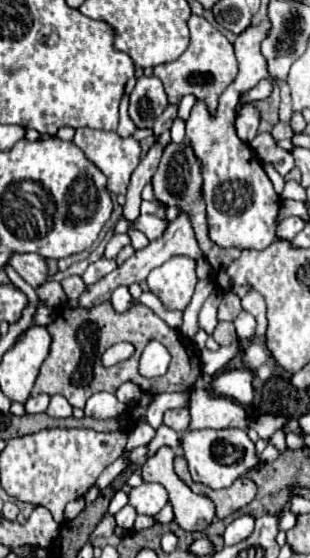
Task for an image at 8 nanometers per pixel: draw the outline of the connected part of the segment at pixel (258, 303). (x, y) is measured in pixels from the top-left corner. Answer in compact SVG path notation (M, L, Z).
M250 290L242 298L242 308L256 318L256 334L264 336L264 332L266 332L266 302L264 302L262 294L256 290Z

